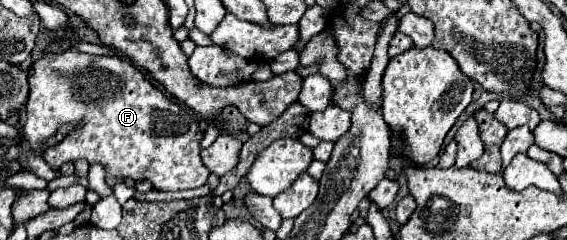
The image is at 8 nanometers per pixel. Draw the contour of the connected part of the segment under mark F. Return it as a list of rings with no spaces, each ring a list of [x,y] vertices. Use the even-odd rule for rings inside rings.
[[[63,52],[45,54],[37,60],[29,78],[29,100],[21,130],[25,144],[41,154],[51,168],[85,158],[91,164],[103,164],[109,176],[127,176],[135,182],[149,180],[161,192],[199,188],[211,174],[199,156],[203,130],[193,112],[171,102],[137,66],[119,56]],[[65,122],[83,122],[83,126],[65,136],[57,146],[41,148]]]

